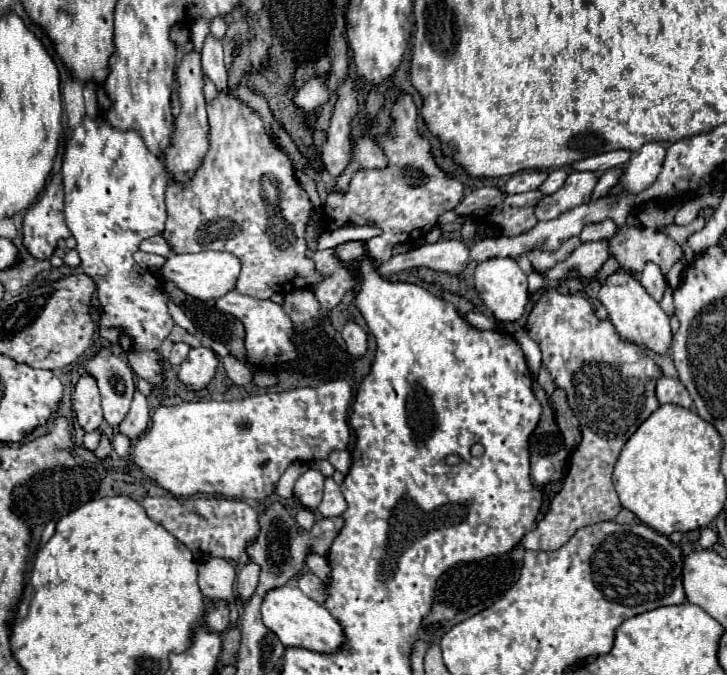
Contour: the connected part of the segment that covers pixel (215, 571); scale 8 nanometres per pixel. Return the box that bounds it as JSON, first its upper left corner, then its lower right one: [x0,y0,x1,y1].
[198,558,239,625]

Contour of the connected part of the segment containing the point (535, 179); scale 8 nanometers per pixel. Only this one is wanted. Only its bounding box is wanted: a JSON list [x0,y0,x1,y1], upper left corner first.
[504,170,546,194]

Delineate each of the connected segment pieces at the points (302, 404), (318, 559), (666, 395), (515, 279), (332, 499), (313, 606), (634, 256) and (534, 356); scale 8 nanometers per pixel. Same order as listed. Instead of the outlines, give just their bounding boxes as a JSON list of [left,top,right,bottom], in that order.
[[130,380,352,500],[306,554,330,584],[656,376,692,408],[474,258,528,322],[316,478,348,518],[262,584,344,654],[610,226,678,274],[514,330,542,374]]

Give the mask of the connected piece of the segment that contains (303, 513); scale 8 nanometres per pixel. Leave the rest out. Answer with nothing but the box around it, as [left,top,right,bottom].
[292,496,316,530]

